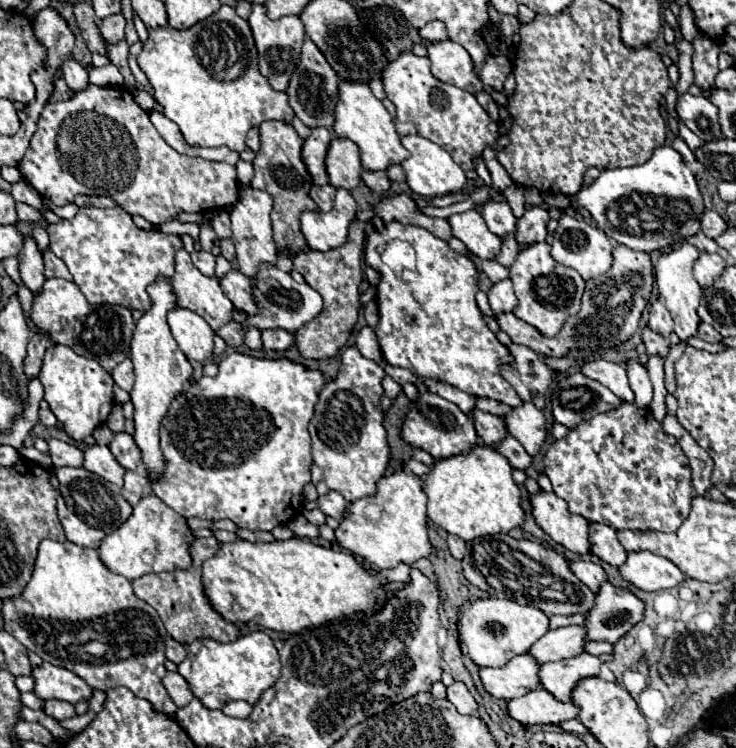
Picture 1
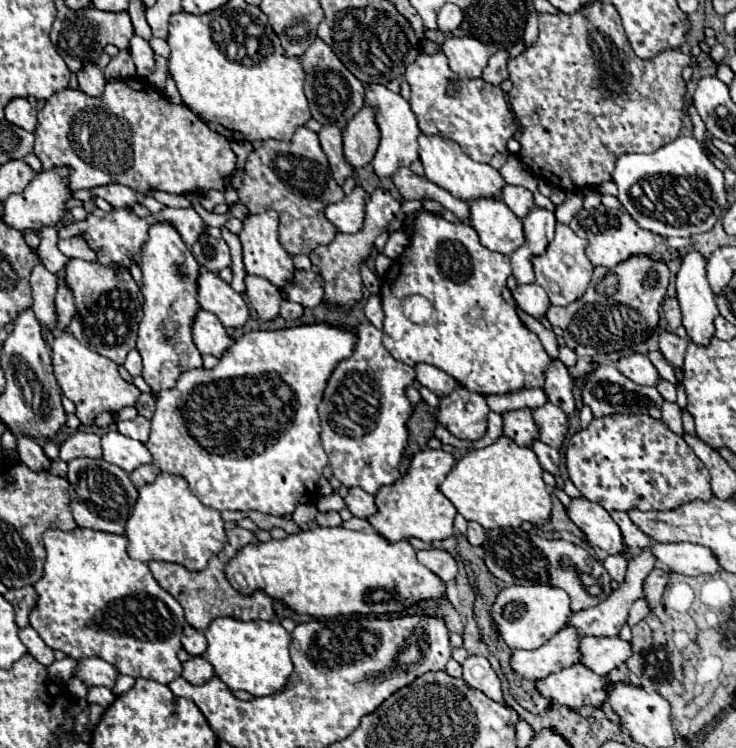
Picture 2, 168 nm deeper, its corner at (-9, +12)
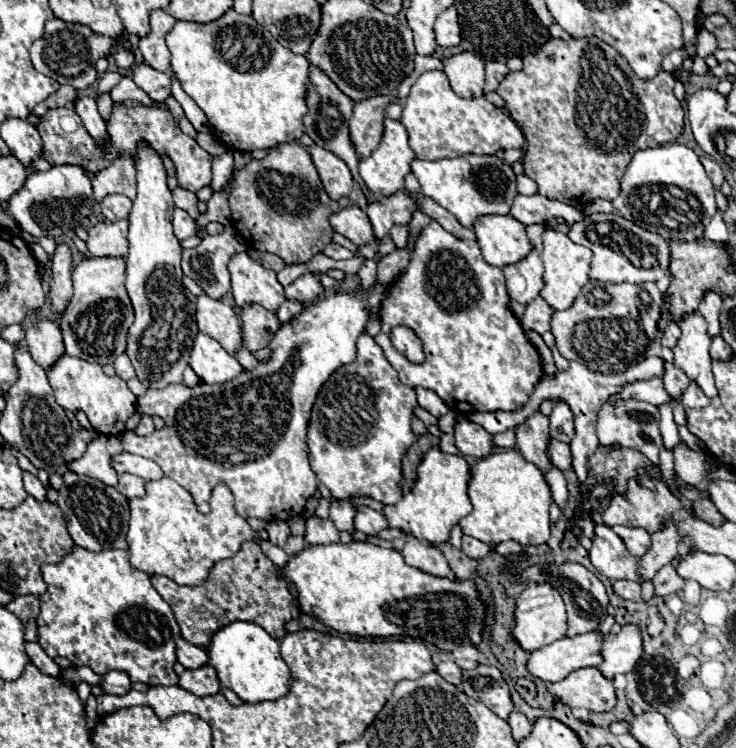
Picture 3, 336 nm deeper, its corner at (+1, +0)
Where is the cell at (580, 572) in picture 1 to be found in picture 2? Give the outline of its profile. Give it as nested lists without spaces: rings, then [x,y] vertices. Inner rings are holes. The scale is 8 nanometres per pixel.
[[[606,556],[606,558],[602,560],[602,564],[604,564],[606,572],[610,574],[610,578],[612,578],[614,582],[620,582],[620,584],[622,584],[624,574],[626,574],[626,560],[624,560],[622,556]]]

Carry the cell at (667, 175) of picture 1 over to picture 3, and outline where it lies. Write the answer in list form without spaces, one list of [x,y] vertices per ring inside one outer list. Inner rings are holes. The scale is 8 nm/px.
[[[662,144],[634,154],[622,178],[622,192],[612,200],[614,208],[644,230],[656,232],[666,240],[694,240],[716,214],[714,186],[698,158],[684,144]]]

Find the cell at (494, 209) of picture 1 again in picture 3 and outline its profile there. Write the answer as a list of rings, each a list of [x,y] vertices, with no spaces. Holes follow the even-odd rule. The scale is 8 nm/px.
[[[518,194],[514,198],[510,214],[526,226],[540,224],[546,220],[556,220],[558,216],[562,216],[568,224],[576,224],[584,218],[584,214],[580,210],[576,210],[564,202],[558,202],[558,200],[548,200],[546,196],[540,196],[540,194],[532,194],[532,196]]]

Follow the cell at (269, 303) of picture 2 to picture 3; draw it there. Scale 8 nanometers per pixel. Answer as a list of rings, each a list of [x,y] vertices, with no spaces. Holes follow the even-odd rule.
[[[252,304],[242,310],[242,334],[244,346],[254,354],[256,360],[268,360],[268,340],[278,332],[280,320],[274,312]]]

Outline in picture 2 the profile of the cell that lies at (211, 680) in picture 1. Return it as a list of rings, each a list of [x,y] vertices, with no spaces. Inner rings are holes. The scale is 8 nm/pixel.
[[[216,618],[204,632],[208,648],[202,658],[214,668],[214,674],[230,690],[246,690],[254,696],[270,696],[284,688],[292,674],[290,660],[290,634],[278,620],[252,620],[240,622],[234,618]]]

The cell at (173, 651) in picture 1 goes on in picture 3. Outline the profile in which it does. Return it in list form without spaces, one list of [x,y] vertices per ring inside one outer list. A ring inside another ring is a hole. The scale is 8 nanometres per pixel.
[[[184,638],[176,640],[176,656],[178,656],[178,662],[184,668],[192,668],[192,670],[196,670],[196,668],[200,668],[200,666],[204,666],[208,662],[206,650],[186,642]]]

